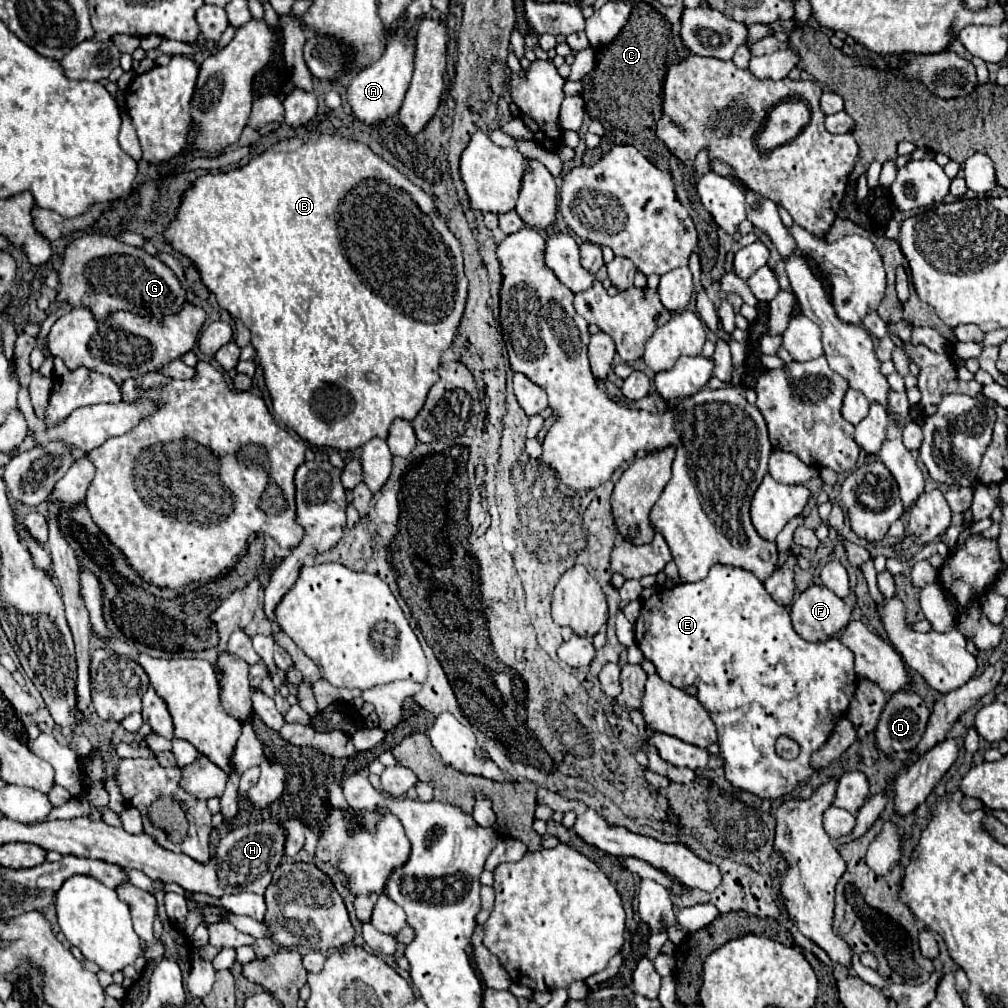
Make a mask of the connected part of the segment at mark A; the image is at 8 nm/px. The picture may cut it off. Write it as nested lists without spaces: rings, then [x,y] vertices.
[[[398,30],[394,40],[388,44],[386,52],[382,54],[382,58],[352,78],[346,96],[348,96],[348,104],[352,106],[352,114],[362,124],[374,126],[378,122],[384,122],[386,118],[392,118],[400,110],[404,102],[404,94],[408,90],[408,82],[412,80],[412,54],[414,54],[414,44],[410,44],[404,30]]]

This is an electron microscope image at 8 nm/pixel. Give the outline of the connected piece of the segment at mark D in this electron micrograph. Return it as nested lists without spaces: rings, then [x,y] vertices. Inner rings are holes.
[[[914,692],[892,694],[874,730],[876,748],[886,756],[894,752],[914,750],[914,746],[918,746],[926,730],[928,718],[930,710],[918,694]]]

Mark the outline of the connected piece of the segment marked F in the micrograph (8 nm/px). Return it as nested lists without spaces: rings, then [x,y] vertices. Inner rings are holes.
[[[812,584],[790,610],[794,630],[808,642],[828,640],[846,628],[850,622],[848,604],[826,586]]]

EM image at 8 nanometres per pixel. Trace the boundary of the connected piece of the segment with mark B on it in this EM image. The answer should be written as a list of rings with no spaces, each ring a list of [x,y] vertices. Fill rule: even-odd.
[[[308,132],[304,138],[278,142],[264,154],[252,158],[250,164],[242,166],[240,170],[198,178],[194,186],[184,194],[178,214],[170,222],[164,236],[174,250],[182,252],[196,264],[204,286],[214,292],[220,308],[230,312],[232,318],[238,318],[246,324],[252,334],[250,344],[256,348],[258,362],[264,370],[264,382],[272,396],[272,414],[276,420],[280,418],[280,422],[286,428],[294,430],[300,438],[308,440],[314,446],[354,450],[364,446],[370,438],[386,438],[388,428],[396,418],[412,422],[422,410],[428,390],[438,380],[440,356],[446,348],[452,346],[456,326],[460,324],[466,304],[468,280],[464,276],[460,242],[448,230],[446,220],[436,212],[432,198],[418,186],[414,186],[394,166],[372,154],[368,146],[346,140],[342,136],[318,132]]]

